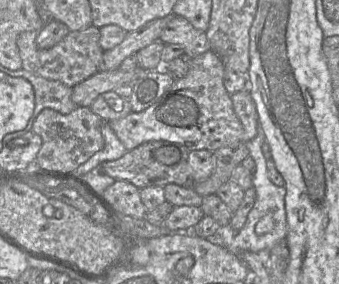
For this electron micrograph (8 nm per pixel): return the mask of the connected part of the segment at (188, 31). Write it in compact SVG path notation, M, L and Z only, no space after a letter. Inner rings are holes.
M173 16L162 30L159 40L165 45L179 44L192 59L210 50L206 32L200 31L184 17Z

